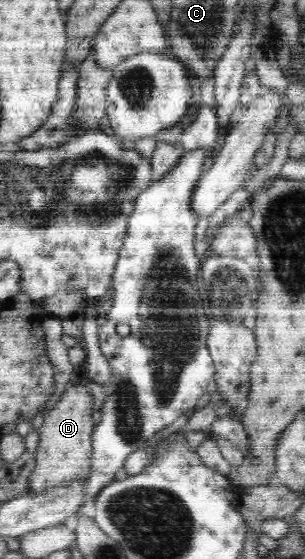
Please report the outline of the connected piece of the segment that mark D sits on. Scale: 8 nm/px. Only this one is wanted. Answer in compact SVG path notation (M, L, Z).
M77 386L64 392L54 408L45 413L45 419L39 430L39 447L35 453L36 465L29 477L28 493L43 492L45 488L61 485L61 482L89 476L93 454L92 432L96 427L91 420L93 403L95 396L91 396L85 386Z

